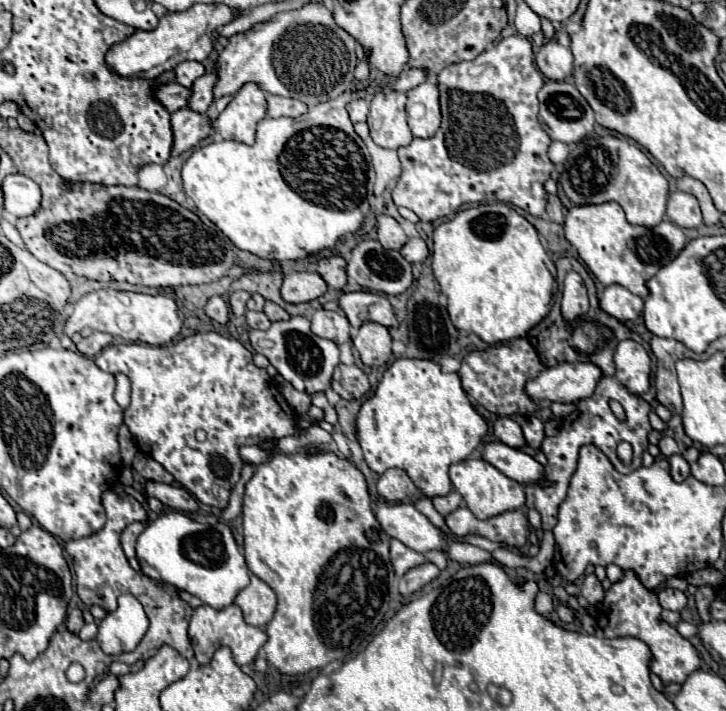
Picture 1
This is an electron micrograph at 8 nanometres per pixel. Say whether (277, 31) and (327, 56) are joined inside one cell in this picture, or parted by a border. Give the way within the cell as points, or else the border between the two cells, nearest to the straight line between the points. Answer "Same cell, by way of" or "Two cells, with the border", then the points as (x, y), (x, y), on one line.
Same cell, by way of (289, 21), (327, 55)

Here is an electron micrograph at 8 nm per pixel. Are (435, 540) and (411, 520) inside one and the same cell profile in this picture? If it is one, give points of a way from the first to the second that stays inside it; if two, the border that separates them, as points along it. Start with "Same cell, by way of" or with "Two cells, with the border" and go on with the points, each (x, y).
Same cell, by way of (421, 532)

